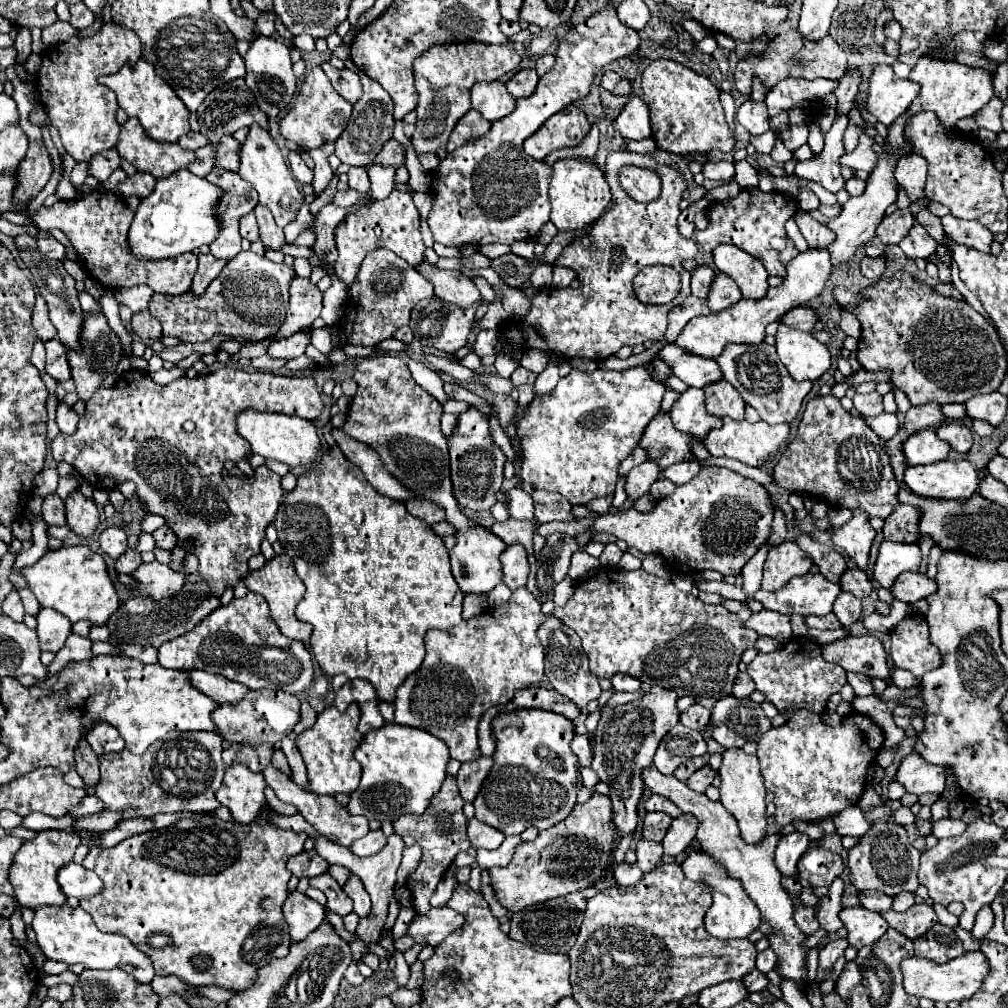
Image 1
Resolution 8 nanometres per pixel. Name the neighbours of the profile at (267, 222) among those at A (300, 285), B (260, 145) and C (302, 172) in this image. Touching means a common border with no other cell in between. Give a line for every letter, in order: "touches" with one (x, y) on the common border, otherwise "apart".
A: apart
B: touches (272, 215)
C: apart

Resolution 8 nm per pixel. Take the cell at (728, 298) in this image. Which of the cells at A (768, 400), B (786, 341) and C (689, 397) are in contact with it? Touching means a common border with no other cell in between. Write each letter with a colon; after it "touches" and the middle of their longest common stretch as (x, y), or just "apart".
A: apart
B: apart
C: apart

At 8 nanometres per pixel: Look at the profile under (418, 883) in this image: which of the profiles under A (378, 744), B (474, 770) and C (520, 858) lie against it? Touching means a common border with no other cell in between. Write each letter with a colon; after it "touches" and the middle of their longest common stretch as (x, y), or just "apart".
A: touches (428, 803)
B: touches (458, 789)
C: apart

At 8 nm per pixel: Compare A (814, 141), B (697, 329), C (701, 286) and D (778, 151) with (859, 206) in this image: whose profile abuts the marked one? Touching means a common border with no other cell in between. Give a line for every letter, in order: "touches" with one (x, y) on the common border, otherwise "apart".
A: apart
B: touches (829, 257)
C: apart
D: apart

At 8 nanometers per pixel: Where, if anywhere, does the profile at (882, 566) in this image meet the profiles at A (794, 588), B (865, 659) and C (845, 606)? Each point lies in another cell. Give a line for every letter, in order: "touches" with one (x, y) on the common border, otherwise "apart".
A: apart
B: apart
C: apart

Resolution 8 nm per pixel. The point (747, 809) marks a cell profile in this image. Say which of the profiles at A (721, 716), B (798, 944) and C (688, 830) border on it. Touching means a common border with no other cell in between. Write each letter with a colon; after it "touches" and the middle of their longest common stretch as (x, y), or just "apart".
A: touches (733, 746)
B: touches (738, 825)
C: apart

